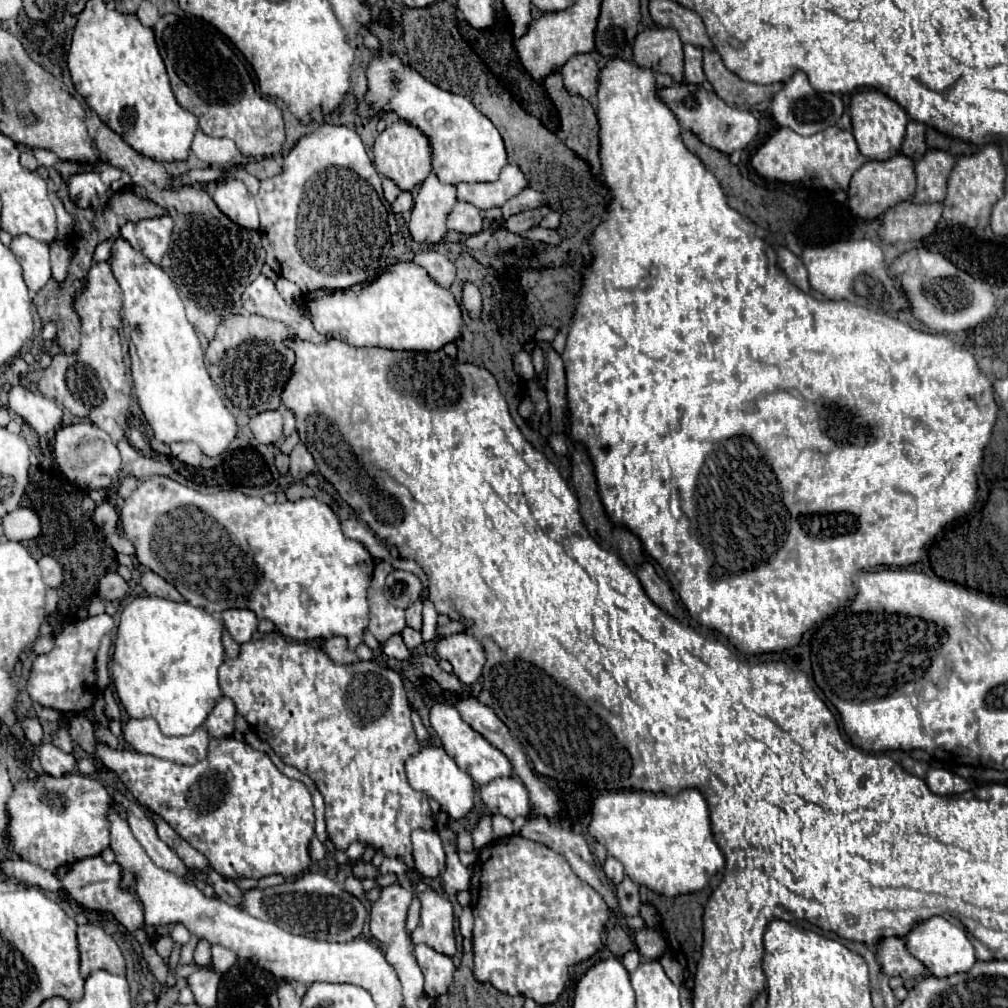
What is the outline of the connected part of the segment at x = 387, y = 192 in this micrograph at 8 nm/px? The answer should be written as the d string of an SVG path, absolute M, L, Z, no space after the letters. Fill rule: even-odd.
M388 178L383 179L383 192L385 199L392 204L397 196L400 194L401 190L397 187L397 185Z

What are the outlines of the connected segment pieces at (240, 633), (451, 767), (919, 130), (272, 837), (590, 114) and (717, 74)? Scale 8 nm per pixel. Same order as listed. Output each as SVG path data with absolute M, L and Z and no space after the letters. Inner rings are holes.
M231 608L221 612L221 620L235 642L245 644L257 630L257 616L247 608Z
M429 738L429 744L421 746L419 752L407 760L405 774L407 774L411 788L435 798L453 820L461 820L473 810L473 780L471 780L471 776L467 776L463 770L459 770L459 766L445 752L445 748L435 746L431 742L431 738Z
M911 120L907 124L907 134L905 134L905 140L903 140L901 154L909 156L913 162L919 162L921 156L925 154L925 150L927 150L927 146L925 146L925 126L921 122Z
M211 738L207 758L193 766L181 766L135 750L115 750L99 740L95 744L95 754L121 778L141 806L161 816L181 838L205 854L221 876L265 878L271 874L281 874L285 878L295 878L311 866L309 842L315 834L315 816L313 798L307 786L281 774L265 752L251 748L243 740Z
M553 72L551 76L545 78L545 88L547 88L547 94L551 96L557 112L559 112L559 118L561 118L561 128L557 132L557 136L571 148L575 150L577 156L581 156L583 160L587 160L591 166L593 166L593 174L595 178L599 176L601 172L601 162L599 162L599 122L597 122L597 114L595 114L595 108L589 100L581 98L581 96L575 96L575 94L569 94L563 86L563 78L559 72Z
M703 50L703 70L711 82L715 94L735 108L753 108L755 104L767 102L781 90L783 84L749 84L725 68L721 56L711 50Z

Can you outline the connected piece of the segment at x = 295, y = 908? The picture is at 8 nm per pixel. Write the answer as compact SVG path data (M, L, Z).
M305 872L297 880L265 890L259 888L245 890L241 900L241 910L245 910L247 914L259 920L279 924L279 928L291 934L301 934L307 938L327 940L327 942L355 940L363 932L363 924L367 918L365 906L355 896L351 896L335 880L319 872Z

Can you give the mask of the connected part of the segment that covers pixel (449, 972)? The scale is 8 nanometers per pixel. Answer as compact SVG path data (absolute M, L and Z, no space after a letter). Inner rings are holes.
M427 944L415 946L415 958L425 976L425 992L433 998L445 994L453 980L455 960L451 956L443 956L441 952L435 952Z

